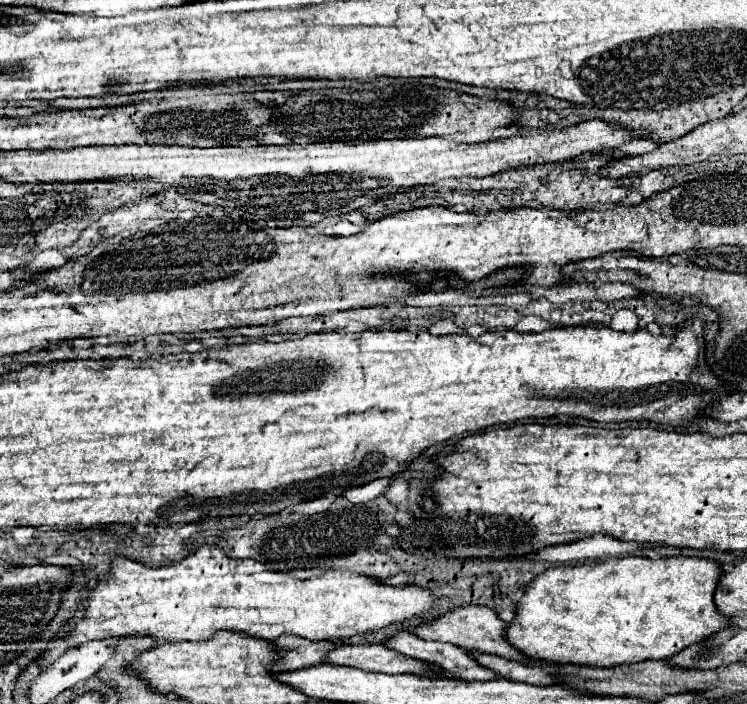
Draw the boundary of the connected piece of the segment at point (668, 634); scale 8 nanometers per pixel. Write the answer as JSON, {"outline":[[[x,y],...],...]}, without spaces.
{"outline":[[[622,557],[622,559],[608,559],[608,561],[594,561],[594,563],[578,563],[578,565],[560,565],[560,567],[550,567],[544,573],[540,573],[536,579],[532,579],[524,587],[522,599],[516,603],[516,615],[514,621],[506,627],[504,637],[506,641],[518,649],[522,655],[538,661],[548,661],[556,665],[590,665],[590,667],[616,667],[616,665],[630,665],[630,663],[640,663],[646,659],[670,659],[672,655],[680,653],[688,645],[718,633],[720,629],[728,627],[728,619],[718,613],[712,597],[716,589],[716,581],[720,575],[720,565],[710,559],[696,559],[696,557],[670,557],[670,559],[648,559],[648,557]]]}

